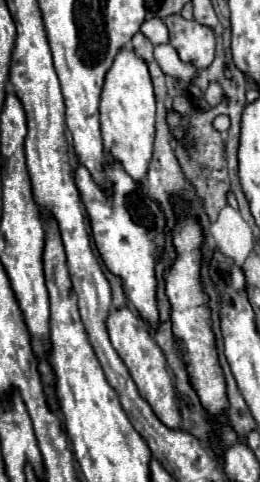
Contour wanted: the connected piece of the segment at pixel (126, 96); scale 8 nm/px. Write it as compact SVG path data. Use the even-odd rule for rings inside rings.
M123 48L121 54L117 54L111 70L105 76L99 112L105 150L135 182L143 182L155 140L155 94L147 64L135 52L127 52Z

